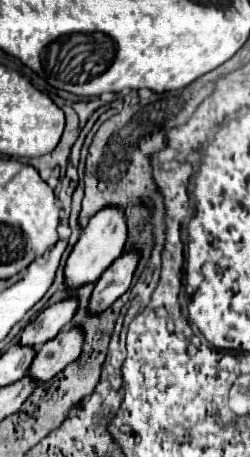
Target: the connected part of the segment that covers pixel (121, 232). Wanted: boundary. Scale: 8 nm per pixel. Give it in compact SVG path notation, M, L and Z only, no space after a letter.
M104 206L98 214L94 214L66 260L64 274L68 288L74 290L88 282L96 282L102 276L102 272L122 254L126 238L128 238L128 226L122 206Z

